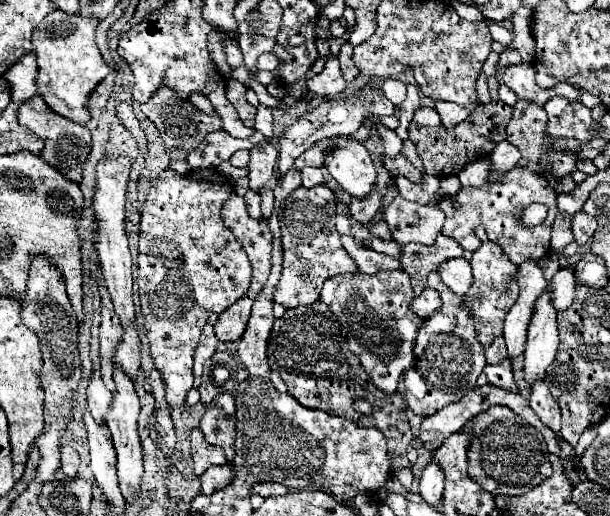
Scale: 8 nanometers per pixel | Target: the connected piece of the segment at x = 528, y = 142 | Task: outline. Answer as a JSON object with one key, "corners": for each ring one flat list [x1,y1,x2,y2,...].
{"corners":[[517,99,513,117,507,125,507,141,521,151,521,157,529,163,537,163,545,151,545,121,547,113,541,105]]}

